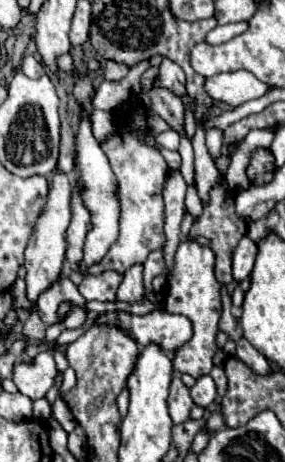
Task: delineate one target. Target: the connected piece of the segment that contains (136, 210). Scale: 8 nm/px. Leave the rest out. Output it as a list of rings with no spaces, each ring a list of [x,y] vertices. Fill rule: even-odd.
[[[131,126],[121,128],[121,132],[113,134],[103,144],[103,152],[107,154],[111,168],[115,172],[115,178],[119,182],[119,202],[121,202],[121,232],[117,242],[111,246],[107,256],[91,266],[87,274],[101,274],[103,270],[115,270],[123,274],[133,264],[143,264],[149,252],[165,246],[165,206],[163,206],[163,184],[167,178],[167,162],[163,156],[139,140],[139,136],[133,134]]]

